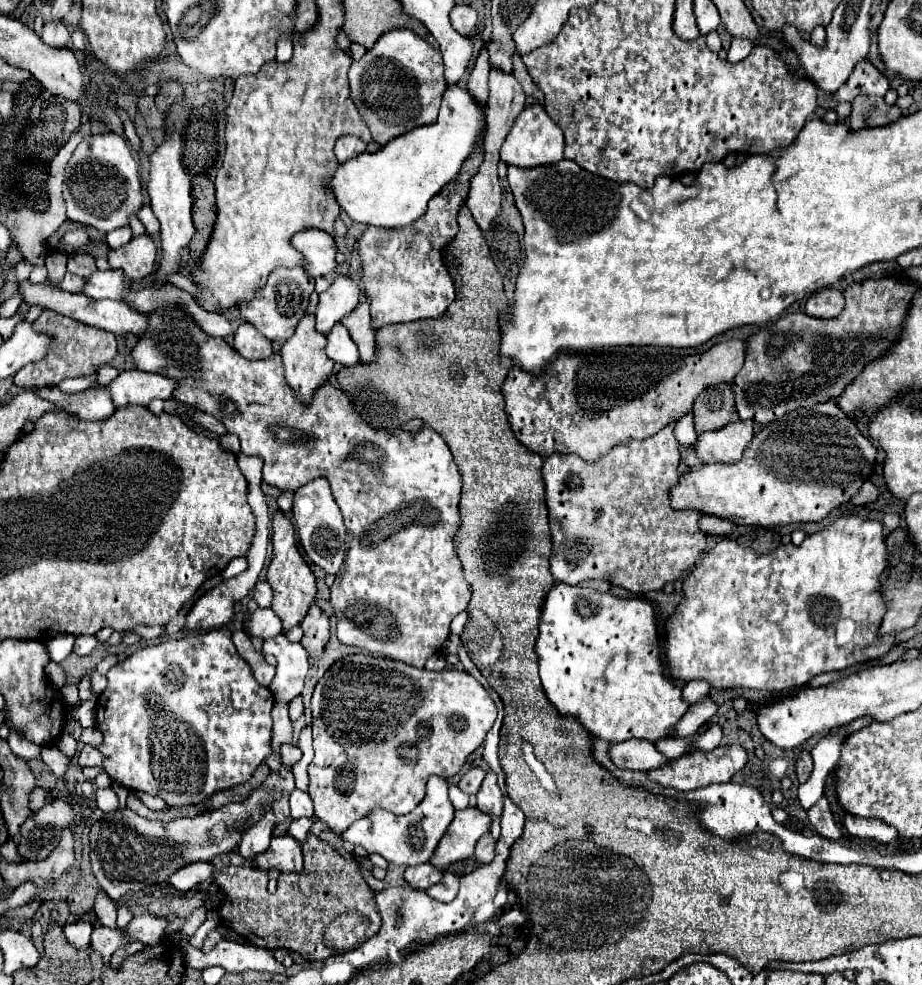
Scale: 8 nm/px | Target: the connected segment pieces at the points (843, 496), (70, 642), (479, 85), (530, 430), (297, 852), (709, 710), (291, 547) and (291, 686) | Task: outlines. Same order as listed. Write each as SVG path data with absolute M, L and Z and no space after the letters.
M815 403L813 407L791 411L787 417L783 417L783 421L767 425L753 437L741 461L733 465L713 463L699 469L691 467L685 475L681 475L681 483L671 489L671 505L675 505L675 509L701 509L703 513L735 521L737 525L755 527L821 521L861 489L861 485L869 479L875 461L877 447L869 437L859 433L855 421L847 417L837 403Z
M61 633L59 637L49 639L47 649L49 649L51 661L61 663L69 653L73 653L73 645L75 645L75 637L71 637L69 633Z
M481 49L477 61L475 61L475 67L467 79L467 91L475 97L475 101L479 105L483 105L489 97L489 87L487 87L487 77L489 77L489 71L491 71L491 65L489 65L489 59L487 59L487 51Z
M731 339L721 341L707 349L705 353L695 353L687 357L677 357L671 353L653 353L649 349L613 349L607 351L591 351L591 353L575 353L565 355L559 353L547 369L543 369L543 377L531 377L531 373L523 373L519 365L513 365L503 383L503 397L507 403L507 415L515 437L533 453L549 457L553 453L577 453L587 461L595 461L607 453L613 445L627 439L647 439L655 435L665 425L681 419L691 411L697 395L709 385L729 383L743 365L745 341Z
M291 835L271 837L267 853L259 853L259 857L253 859L253 865L263 871L277 869L285 873L299 873L303 869L301 843L295 841Z
M707 697L707 701L699 701L699 705L691 705L689 711L683 715L683 719L675 727L677 737L693 735L703 723L707 723L715 715L715 711L717 711L717 705L711 697Z
M277 511L273 515L273 559L267 569L267 581L273 589L273 605L271 609L277 613L277 617L283 621L285 629L291 629L303 621L303 617L309 611L309 605L315 601L315 577L301 557L297 543L295 543L295 529L291 521Z
M279 635L264 640L262 653L277 657L277 675L269 689L277 699L289 703L303 689L303 681L309 669L307 651L301 643L291 643L285 635Z

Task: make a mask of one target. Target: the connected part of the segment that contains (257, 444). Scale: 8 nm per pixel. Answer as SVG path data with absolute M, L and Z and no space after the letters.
M177 307L161 309L147 319L149 329L133 349L137 369L175 379L179 383L173 395L177 401L199 407L223 421L227 431L241 439L245 455L263 457L263 479L269 485L295 491L317 477L327 477L331 483L347 527L347 555L331 585L339 641L423 667L433 653L441 651L451 619L467 607L471 597L471 585L463 577L463 567L453 545L453 537L461 525L461 475L441 435L427 425L419 433L375 429L355 409L351 399L331 383L317 389L311 405L301 405L285 383L279 353L259 361L245 359L225 339L203 335L195 321Z

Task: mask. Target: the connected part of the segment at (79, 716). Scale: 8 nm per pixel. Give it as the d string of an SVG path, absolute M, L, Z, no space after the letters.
M85 701L81 705L75 705L71 709L71 717L75 721L79 721L83 727L93 727L95 725L95 703L93 701Z

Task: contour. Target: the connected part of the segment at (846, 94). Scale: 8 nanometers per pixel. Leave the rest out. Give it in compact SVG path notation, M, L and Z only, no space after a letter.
M861 59L855 65L851 77L833 93L833 101L837 103L853 101L853 97L857 97L859 93L883 97L887 89L889 89L887 77L869 59Z

